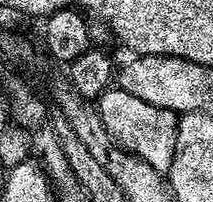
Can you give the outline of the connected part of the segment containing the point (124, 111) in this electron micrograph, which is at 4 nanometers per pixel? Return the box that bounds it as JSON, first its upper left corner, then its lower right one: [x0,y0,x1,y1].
[95,89,180,175]

